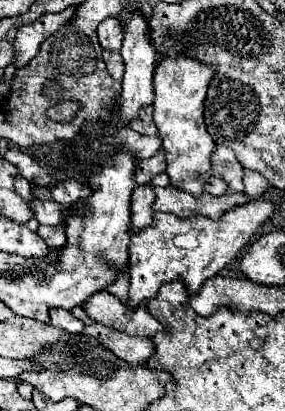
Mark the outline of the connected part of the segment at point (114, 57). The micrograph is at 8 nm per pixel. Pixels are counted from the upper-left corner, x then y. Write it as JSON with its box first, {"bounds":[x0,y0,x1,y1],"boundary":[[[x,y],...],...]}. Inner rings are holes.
{"bounds":[103,51,123,81],"boundary":[[[105,51],[103,53],[103,61],[107,65],[107,73],[115,81],[121,81],[123,79],[123,57],[117,51]]]}

